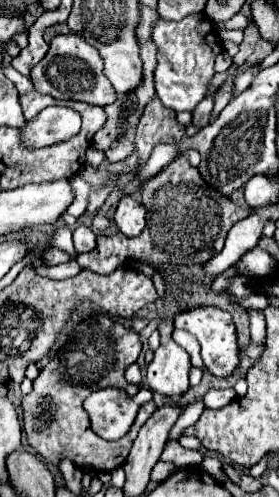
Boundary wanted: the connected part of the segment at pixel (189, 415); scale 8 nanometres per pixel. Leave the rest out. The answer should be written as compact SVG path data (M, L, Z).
M201 400L189 404L189 406L181 412L181 416L179 416L179 420L175 422L175 426L171 428L169 440L179 440L181 434L183 434L199 416L201 416L201 412L203 412L203 402L201 402Z

